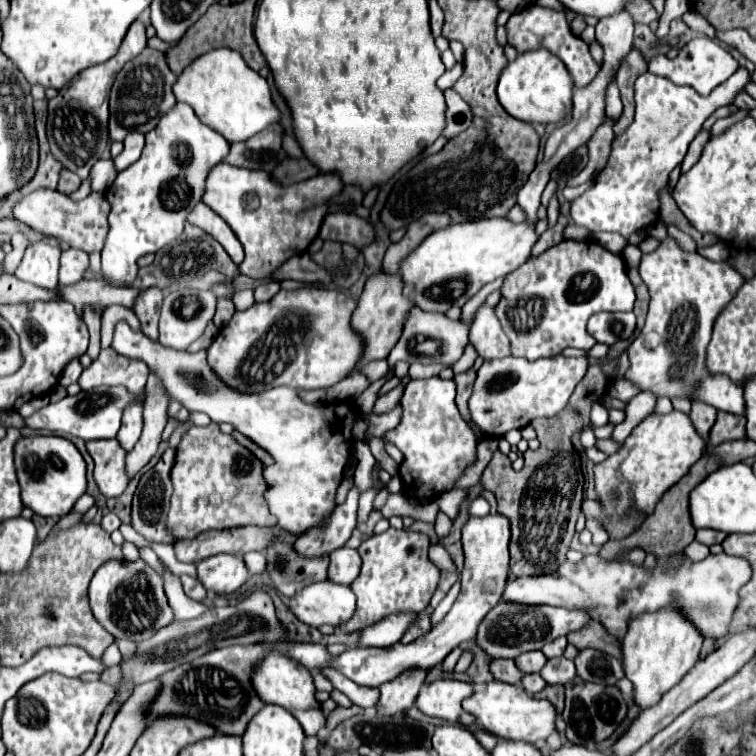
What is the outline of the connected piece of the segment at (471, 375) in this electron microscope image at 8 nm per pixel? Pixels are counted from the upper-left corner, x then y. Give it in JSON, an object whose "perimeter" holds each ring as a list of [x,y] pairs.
{"perimeter":[[[468,370],[468,372],[464,372],[464,374],[456,374],[456,376],[454,376],[454,382],[456,382],[456,386],[458,386],[456,404],[458,404],[458,408],[460,408],[462,418],[470,425],[470,428],[474,430],[474,434],[478,436],[478,440],[484,440],[486,434],[471,421],[468,408],[468,398],[470,398],[470,394],[472,394],[474,380],[476,380],[476,372],[474,372],[474,370]]]}

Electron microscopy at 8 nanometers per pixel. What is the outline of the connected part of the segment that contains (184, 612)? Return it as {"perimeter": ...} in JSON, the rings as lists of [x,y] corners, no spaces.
{"perimeter":[[[178,576],[166,578],[166,580],[164,580],[164,590],[166,590],[166,596],[168,596],[168,600],[170,600],[170,606],[172,606],[172,610],[174,610],[174,620],[198,618],[198,616],[202,616],[202,614],[208,610],[204,604],[188,598],[188,596],[184,594]]]}

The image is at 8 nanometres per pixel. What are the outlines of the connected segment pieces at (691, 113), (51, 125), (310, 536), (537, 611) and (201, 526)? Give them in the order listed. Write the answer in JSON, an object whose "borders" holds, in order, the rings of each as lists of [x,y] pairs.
{"borders":[[[[738,68],[726,82],[716,86],[710,96],[700,96],[690,86],[676,86],[668,78],[642,74],[634,84],[636,116],[634,122],[614,138],[612,152],[604,170],[580,198],[572,200],[572,220],[590,232],[618,232],[628,238],[632,232],[648,228],[660,210],[660,190],[668,184],[670,172],[684,160],[688,144],[700,132],[704,120],[718,108],[734,104],[734,98],[750,82],[746,68]]],[[[136,20],[128,28],[128,34],[124,36],[124,42],[122,42],[122,46],[114,58],[86,68],[76,78],[72,78],[72,82],[68,84],[68,88],[64,92],[60,90],[56,98],[48,100],[48,142],[50,142],[52,156],[58,162],[62,162],[64,168],[76,172],[82,180],[88,178],[90,168],[102,158],[102,154],[110,146],[110,138],[108,138],[108,92],[110,92],[110,86],[114,82],[114,76],[120,72],[120,68],[128,60],[136,58],[144,48],[146,48],[144,24],[140,20]]],[[[352,488],[346,502],[336,506],[336,510],[330,514],[324,526],[312,528],[306,534],[302,534],[294,542],[294,550],[304,558],[320,558],[320,554],[328,556],[330,552],[342,548],[348,538],[352,536],[352,530],[356,528],[356,508],[358,508],[358,490]]],[[[500,602],[494,610],[490,610],[488,616],[478,626],[476,632],[476,644],[492,658],[516,658],[518,654],[540,650],[548,638],[566,636],[568,632],[574,632],[582,628],[586,622],[590,622],[588,614],[582,610],[566,610],[556,606],[524,606],[524,604],[512,604],[512,602]]],[[[218,424],[210,426],[192,426],[178,450],[176,450],[176,464],[172,468],[172,484],[174,494],[170,500],[170,514],[168,514],[168,530],[176,540],[190,540],[206,530],[226,530],[236,526],[274,526],[274,516],[270,516],[268,506],[264,502],[264,492],[268,490],[268,484],[262,476],[264,466],[258,458],[254,458],[252,452],[242,448],[230,434],[222,434]]]]}

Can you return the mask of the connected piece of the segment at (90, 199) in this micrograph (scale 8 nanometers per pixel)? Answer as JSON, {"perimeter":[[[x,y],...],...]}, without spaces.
{"perimeter":[[[40,188],[40,190],[28,194],[14,208],[14,218],[24,222],[26,226],[34,228],[36,232],[42,232],[46,236],[66,242],[70,248],[92,254],[92,252],[100,252],[104,246],[104,240],[108,234],[108,212],[110,212],[110,206],[102,192],[90,192],[84,200],[74,202],[58,190]]]}

